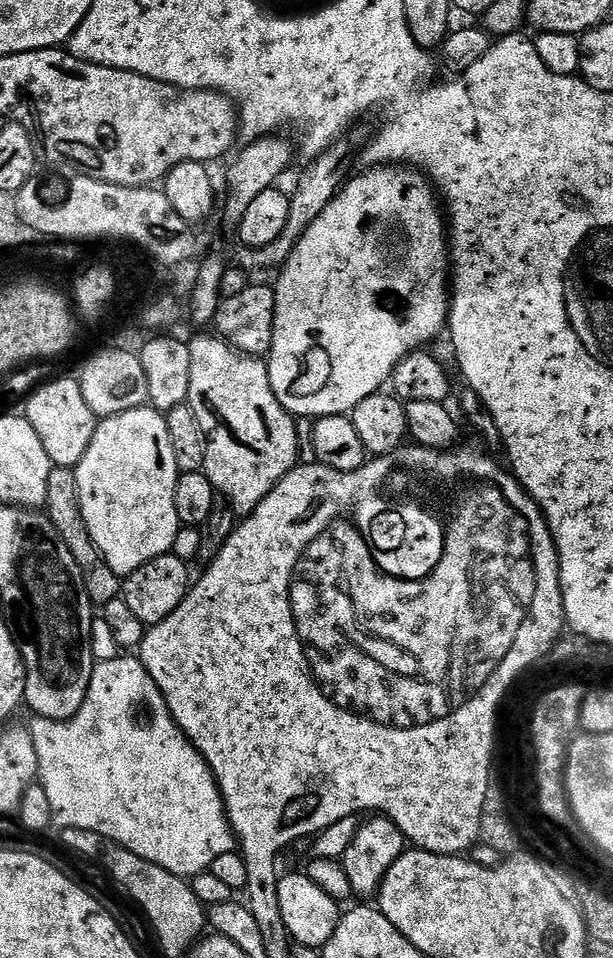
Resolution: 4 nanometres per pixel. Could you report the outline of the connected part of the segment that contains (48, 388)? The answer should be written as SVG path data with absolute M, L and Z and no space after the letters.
M79 379L41 383L27 399L29 400L26 415L34 430L38 430L38 438L42 438L42 446L46 446L46 454L50 454L53 465L56 468L75 469L86 454L98 423L98 417L94 410L90 410L82 394Z

